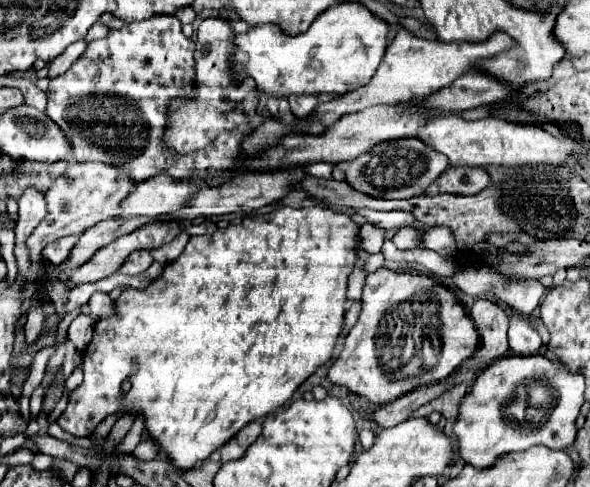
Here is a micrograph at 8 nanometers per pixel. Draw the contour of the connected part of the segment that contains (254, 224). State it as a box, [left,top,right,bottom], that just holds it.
[61,208,359,470]

